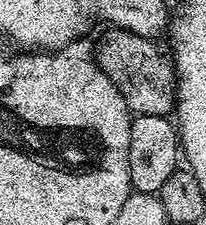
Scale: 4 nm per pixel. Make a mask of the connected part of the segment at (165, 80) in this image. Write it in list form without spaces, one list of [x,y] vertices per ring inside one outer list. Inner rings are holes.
[[[116,27],[108,31],[110,33],[97,45],[95,60],[103,75],[119,87],[119,95],[123,95],[130,114],[169,117],[177,104],[177,75],[172,60],[161,54],[154,38],[128,33]]]

